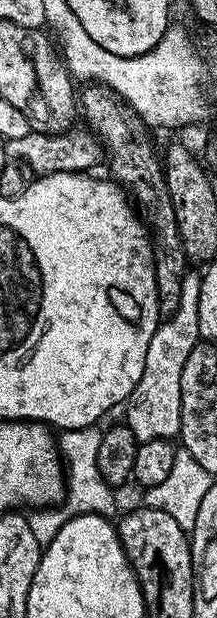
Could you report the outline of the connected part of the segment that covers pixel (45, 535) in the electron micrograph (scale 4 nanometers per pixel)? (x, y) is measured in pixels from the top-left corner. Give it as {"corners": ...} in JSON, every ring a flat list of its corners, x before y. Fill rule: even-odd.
{"corners":[[97,426,61,432,58,439,58,449,68,468,66,497,53,507,40,507,29,512,30,528,38,543,43,545,50,543,52,537,56,537,56,533,60,533,60,529,74,515,109,516,111,514,110,495,112,495,112,489,106,484,104,477,100,477,100,465,97,461,101,440,102,431]]}

